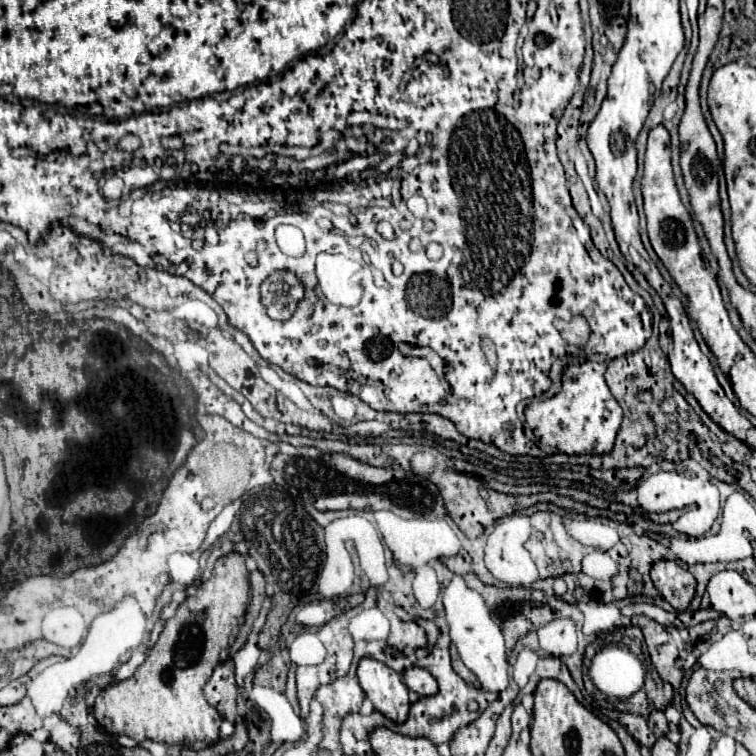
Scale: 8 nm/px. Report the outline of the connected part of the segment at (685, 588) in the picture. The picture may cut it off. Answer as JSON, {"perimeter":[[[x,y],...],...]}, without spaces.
{"perimeter":[[[661,559],[653,563],[651,579],[661,597],[673,607],[673,609],[685,609],[689,601],[695,595],[695,577],[683,569],[677,561]]]}

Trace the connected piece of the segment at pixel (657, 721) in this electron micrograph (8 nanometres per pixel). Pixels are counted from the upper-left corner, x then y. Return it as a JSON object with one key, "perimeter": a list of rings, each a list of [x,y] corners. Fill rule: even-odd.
{"perimeter":[[[653,711],[647,721],[649,721],[649,729],[655,733],[655,737],[661,737],[667,733],[667,719],[665,719],[663,711]]]}

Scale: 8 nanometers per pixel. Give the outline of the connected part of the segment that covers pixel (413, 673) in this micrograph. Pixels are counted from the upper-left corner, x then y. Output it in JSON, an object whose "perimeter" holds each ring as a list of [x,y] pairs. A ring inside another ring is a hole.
{"perimeter":[[[409,667],[403,671],[403,681],[409,689],[419,693],[421,697],[425,695],[435,695],[437,693],[437,681],[435,677],[423,669],[423,667]]]}

